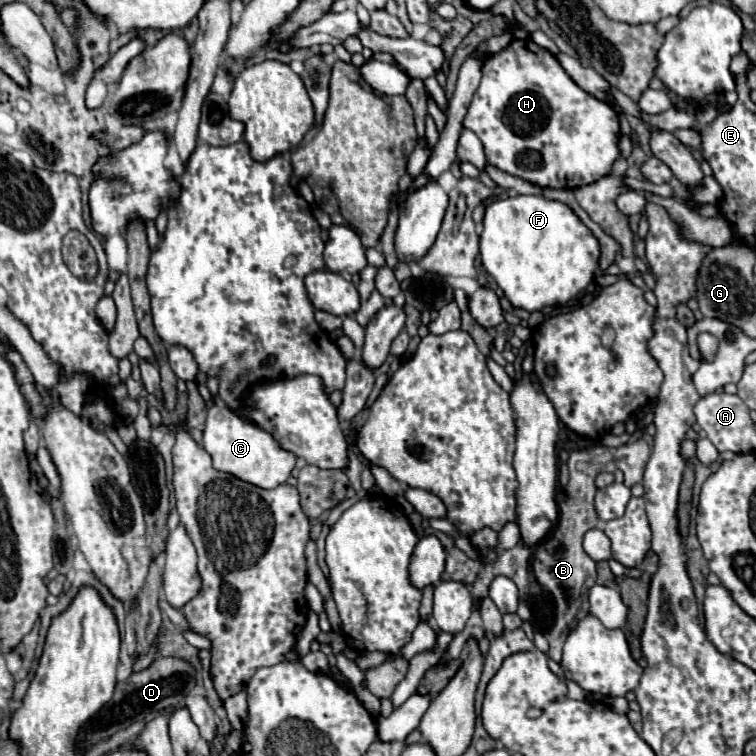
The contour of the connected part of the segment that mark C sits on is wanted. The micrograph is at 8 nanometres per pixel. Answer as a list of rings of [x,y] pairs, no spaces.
[[[216,403],[208,409],[206,427],[204,427],[204,449],[212,457],[212,465],[218,471],[230,473],[246,483],[252,483],[260,489],[274,489],[288,481],[292,469],[296,467],[296,455],[290,451],[282,451],[278,443],[274,443],[272,435],[254,427],[254,423],[238,417],[224,403]]]

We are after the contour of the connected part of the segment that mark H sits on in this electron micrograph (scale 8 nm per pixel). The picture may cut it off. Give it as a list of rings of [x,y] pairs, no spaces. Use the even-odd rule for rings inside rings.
[[[514,39],[500,53],[488,55],[482,65],[480,87],[468,107],[464,127],[478,135],[490,165],[538,187],[576,189],[594,183],[610,173],[612,163],[620,155],[618,113],[608,103],[598,101],[580,89],[562,69],[558,59],[532,39]]]

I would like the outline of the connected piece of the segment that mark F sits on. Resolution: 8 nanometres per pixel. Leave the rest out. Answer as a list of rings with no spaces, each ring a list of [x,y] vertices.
[[[514,195],[492,201],[484,211],[484,231],[480,235],[480,255],[488,275],[504,291],[504,297],[520,309],[540,311],[546,305],[566,303],[576,299],[592,281],[598,267],[598,241],[590,229],[560,201],[550,201],[538,195]]]

